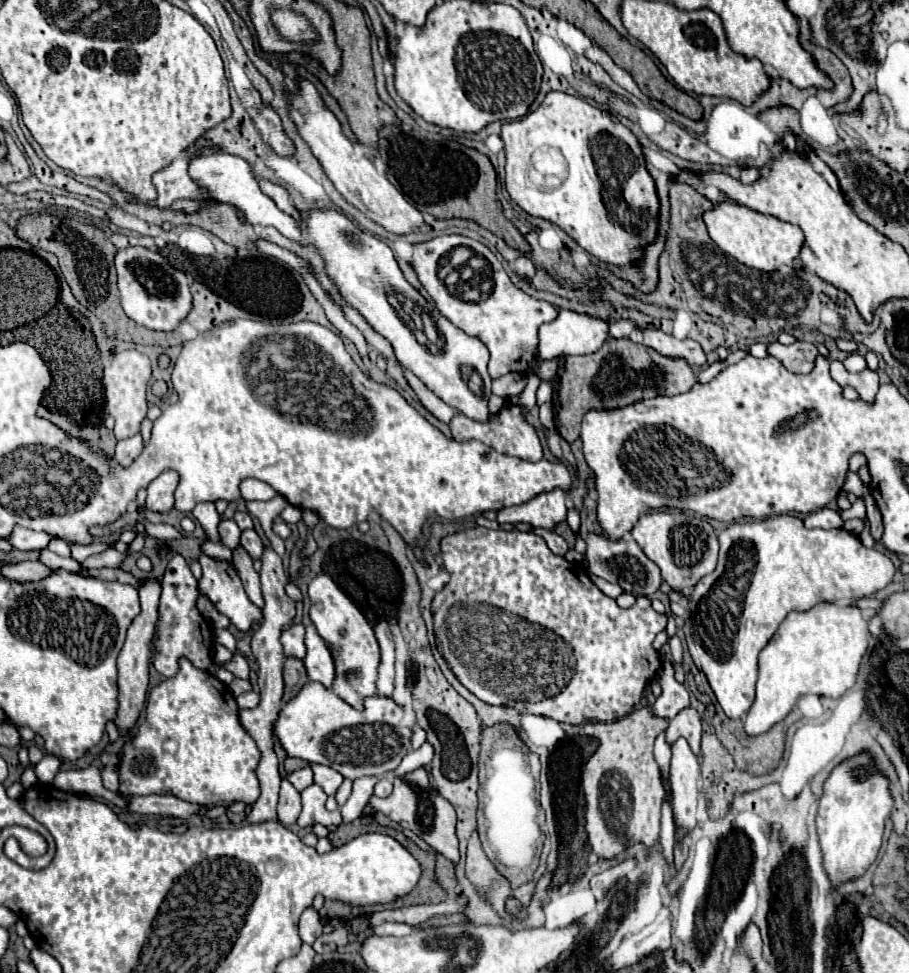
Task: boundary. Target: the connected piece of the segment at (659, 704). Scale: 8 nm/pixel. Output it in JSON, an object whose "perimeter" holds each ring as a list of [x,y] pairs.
{"perimeter":[[[670,661],[662,663],[660,673],[656,673],[656,681],[660,683],[662,693],[656,699],[652,711],[658,717],[668,717],[670,719],[670,717],[674,717],[680,711],[680,707],[688,705],[688,701],[690,701],[688,691],[686,691],[684,685],[680,685],[674,679],[674,665]]]}

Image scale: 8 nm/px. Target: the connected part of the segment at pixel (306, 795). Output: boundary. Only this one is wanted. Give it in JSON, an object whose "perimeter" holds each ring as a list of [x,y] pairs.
{"perimeter":[[[312,783],[310,787],[306,787],[302,791],[302,813],[298,819],[300,827],[312,827],[314,823],[322,823],[322,825],[340,825],[342,816],[336,811],[326,811],[324,803],[326,803],[328,795],[322,791],[320,785]]]}

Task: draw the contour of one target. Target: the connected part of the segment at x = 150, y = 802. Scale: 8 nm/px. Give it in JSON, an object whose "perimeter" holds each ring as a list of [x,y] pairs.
{"perimeter":[[[146,795],[146,797],[130,797],[128,807],[134,813],[144,815],[166,815],[174,819],[190,819],[192,815],[198,815],[208,805],[196,805],[190,801],[180,801],[172,795]]]}

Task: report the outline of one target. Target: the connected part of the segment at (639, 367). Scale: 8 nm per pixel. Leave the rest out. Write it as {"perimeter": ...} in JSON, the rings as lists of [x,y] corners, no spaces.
{"perimeter":[[[610,337],[592,355],[564,357],[558,381],[560,387],[554,397],[556,429],[568,443],[572,443],[580,437],[580,421],[586,411],[616,409],[656,395],[684,393],[694,385],[696,375],[692,365],[688,365],[684,359],[664,357],[662,353],[648,349],[642,343]]]}

